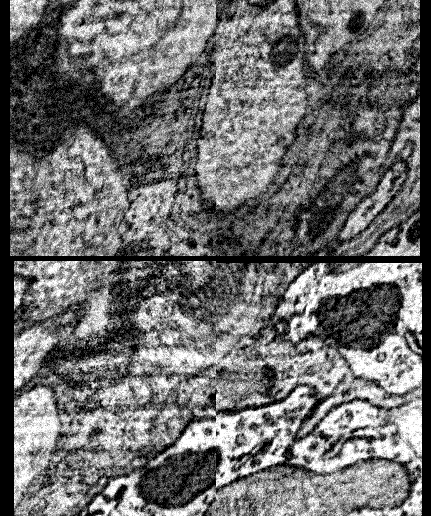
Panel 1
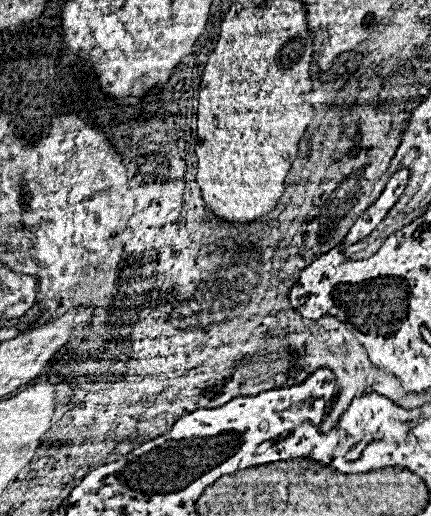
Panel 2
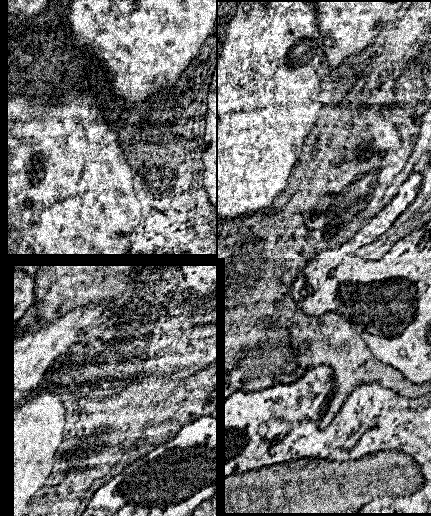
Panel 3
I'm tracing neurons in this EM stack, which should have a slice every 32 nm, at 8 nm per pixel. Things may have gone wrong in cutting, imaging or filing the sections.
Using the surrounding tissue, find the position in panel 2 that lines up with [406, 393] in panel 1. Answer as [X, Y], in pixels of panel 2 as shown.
[426, 394]

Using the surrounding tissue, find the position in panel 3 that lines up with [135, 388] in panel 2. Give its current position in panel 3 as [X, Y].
[146, 392]

